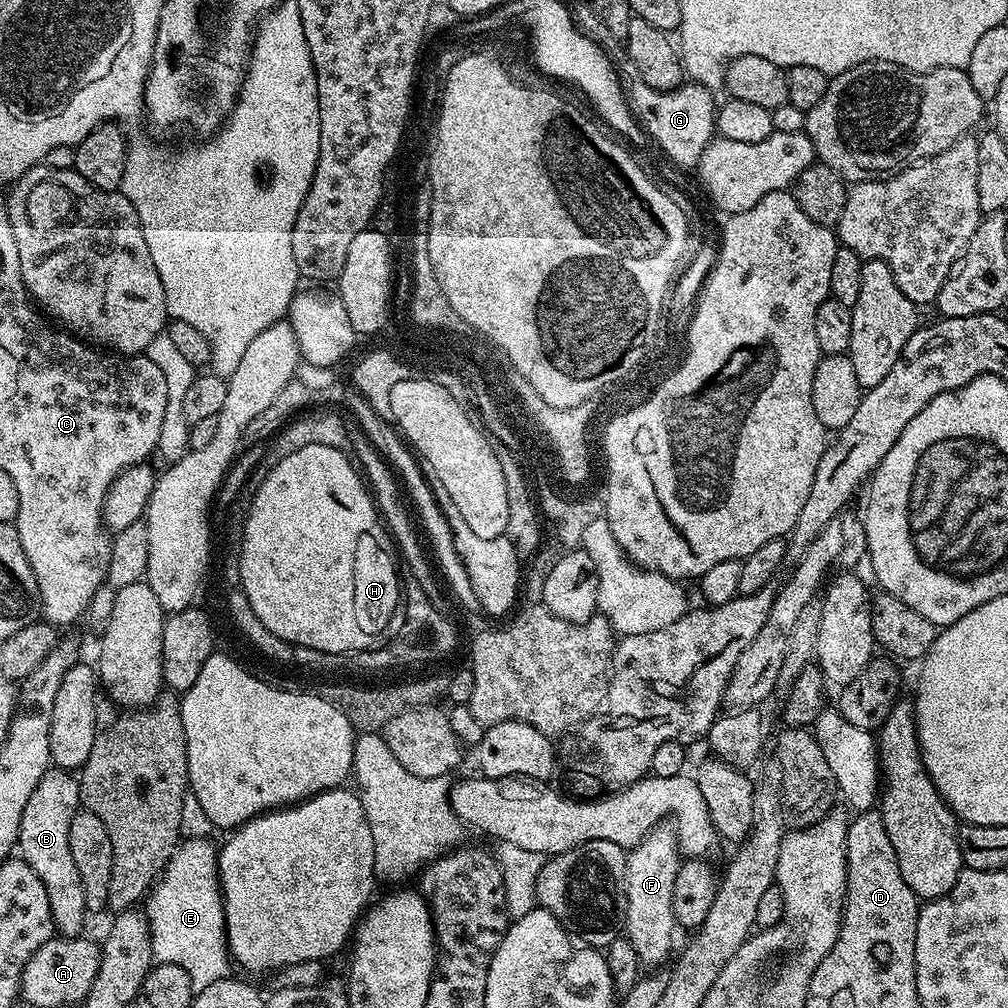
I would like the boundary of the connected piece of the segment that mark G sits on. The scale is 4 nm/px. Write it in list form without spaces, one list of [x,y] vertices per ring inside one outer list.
[[[586,2],[571,5],[572,21],[577,28],[598,45],[607,54],[610,62],[620,74],[620,84],[624,87],[624,97],[628,103],[628,109],[632,111],[632,117],[637,124],[644,129],[645,133],[653,140],[676,166],[691,166],[692,161],[700,153],[705,140],[713,140],[716,132],[716,109],[717,101],[712,101],[713,93],[695,82],[685,82],[669,92],[654,90],[654,86],[642,79],[638,74],[638,66],[634,66],[634,58],[630,58],[627,47],[621,41],[610,34],[606,22],[590,10]]]

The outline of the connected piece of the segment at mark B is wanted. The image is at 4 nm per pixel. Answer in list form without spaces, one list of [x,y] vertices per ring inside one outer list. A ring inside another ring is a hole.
[[[55,766],[49,768],[46,774],[42,774],[42,782],[38,782],[38,786],[34,789],[34,794],[30,794],[30,802],[26,802],[26,810],[22,810],[22,826],[20,827],[20,842],[18,845],[19,859],[24,860],[30,866],[30,870],[34,870],[34,874],[38,874],[38,878],[42,878],[42,886],[46,886],[46,898],[50,898],[50,914],[52,921],[56,923],[56,930],[60,936],[79,936],[85,931],[84,919],[90,916],[88,907],[86,906],[86,890],[82,890],[82,878],[78,875],[78,866],[74,866],[74,858],[70,854],[70,822],[74,822],[74,814],[81,807],[80,799],[80,782],[79,779],[69,769],[57,768]]]

